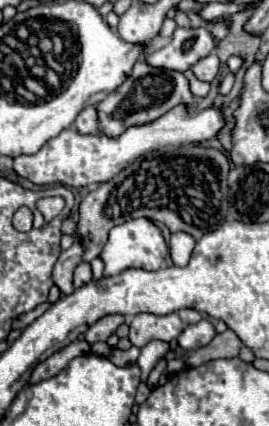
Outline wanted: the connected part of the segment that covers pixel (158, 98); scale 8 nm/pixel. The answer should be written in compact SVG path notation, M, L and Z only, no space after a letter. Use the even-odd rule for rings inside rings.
M140 59L136 61L128 79L96 105L98 121L102 121L98 133L106 133L106 137L118 137L118 133L124 133L130 125L148 125L150 121L156 121L158 117L166 115L174 105L190 105L190 109L196 107L196 99L190 91L188 79L178 71L156 69Z

